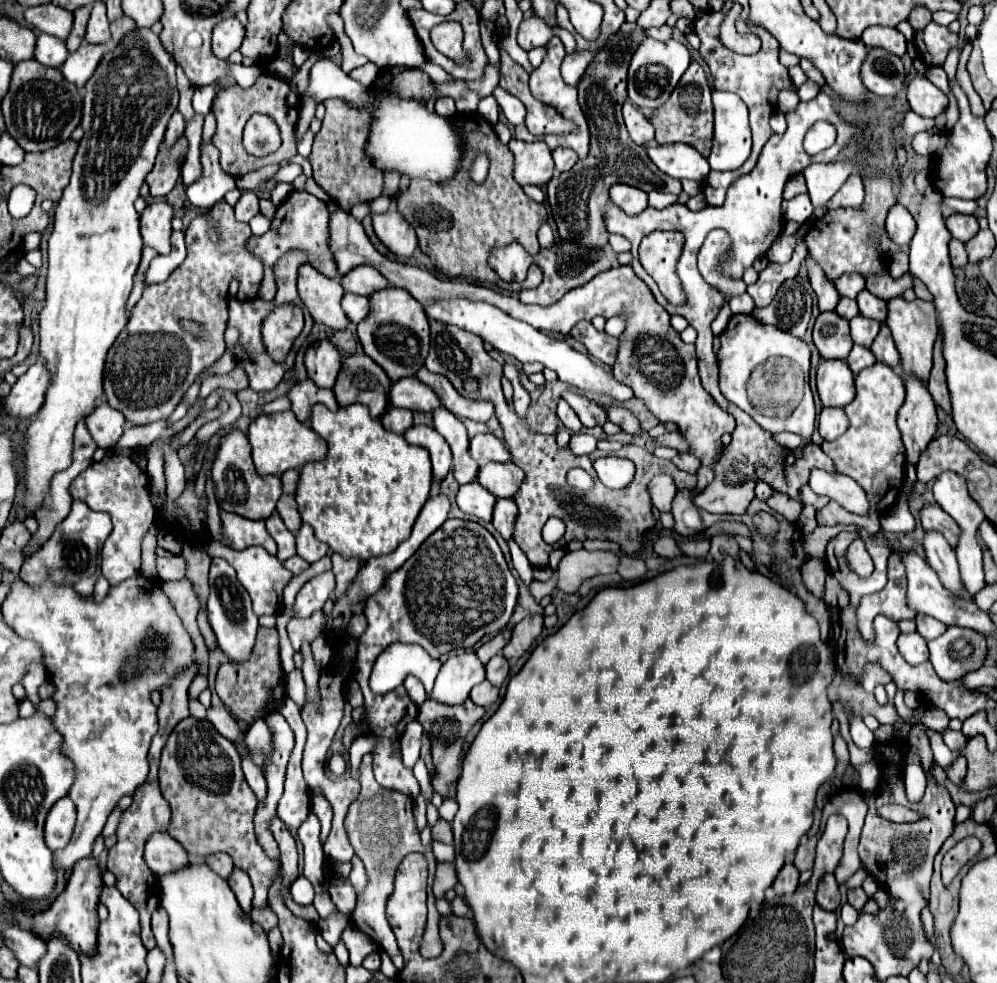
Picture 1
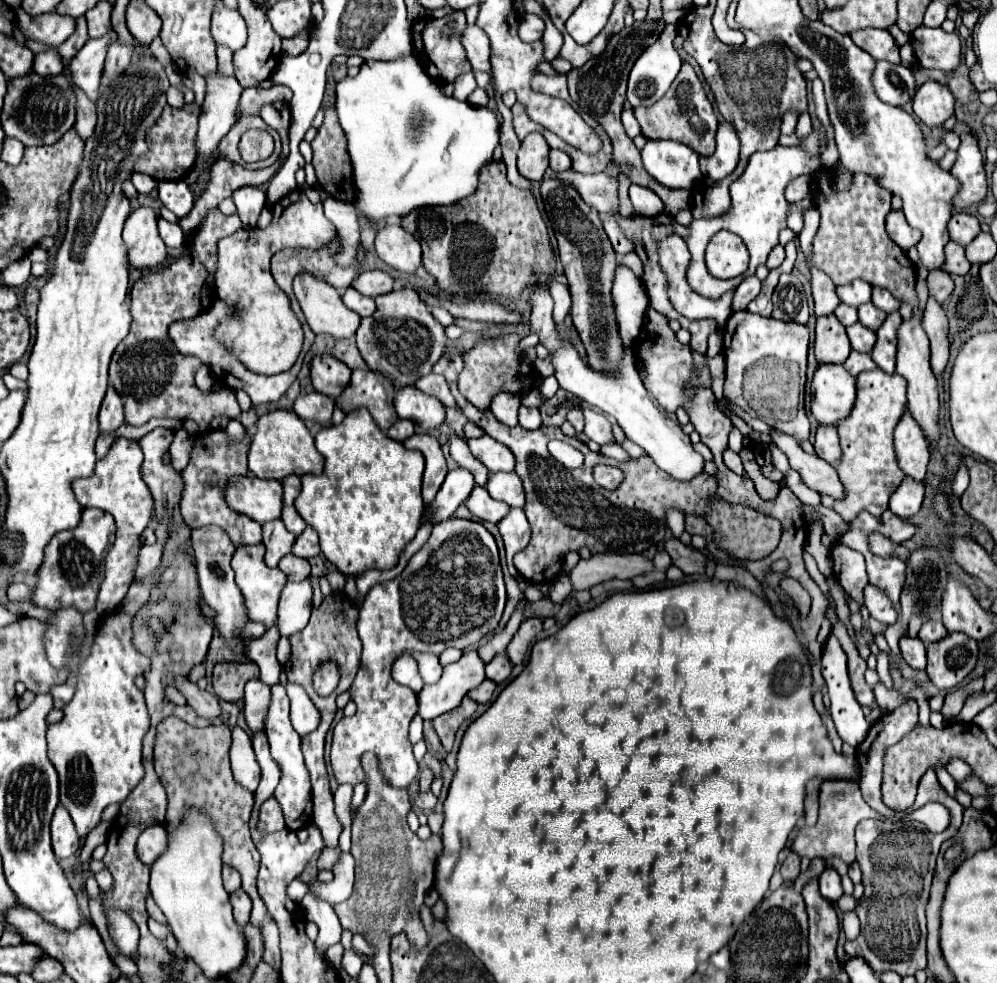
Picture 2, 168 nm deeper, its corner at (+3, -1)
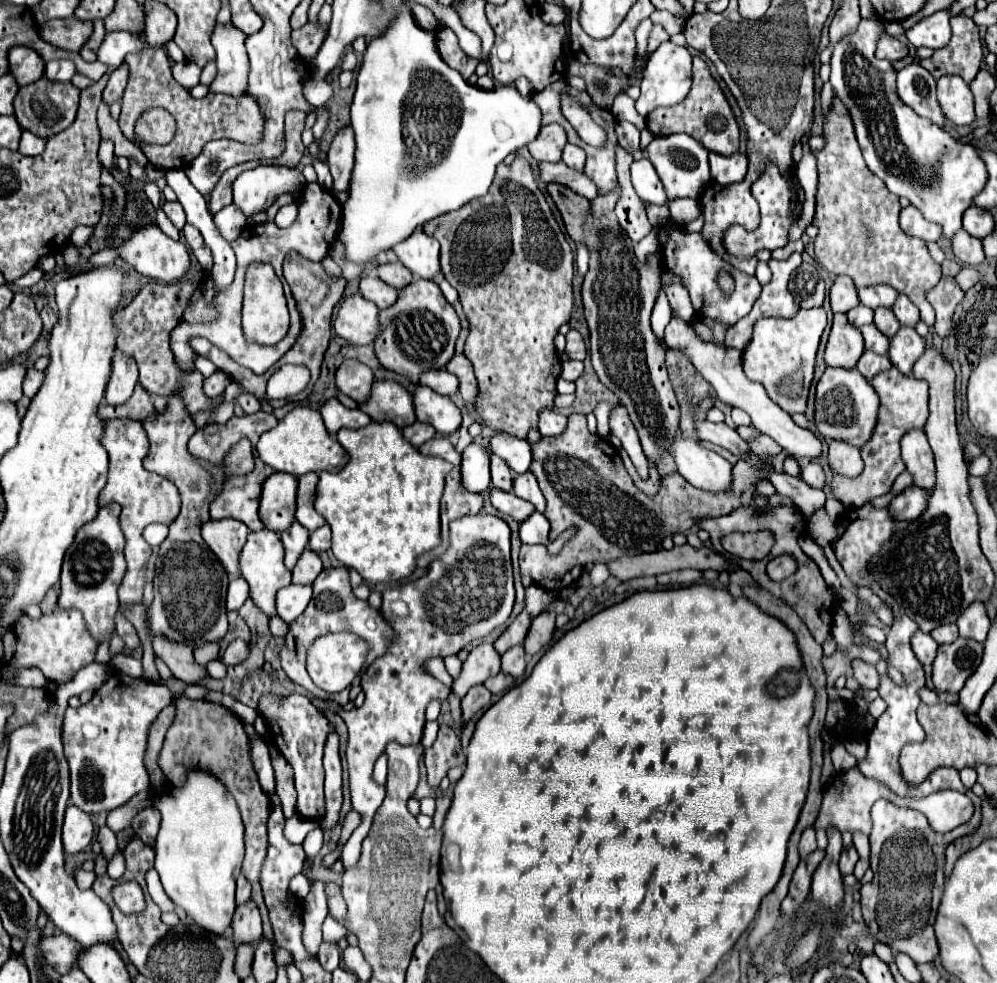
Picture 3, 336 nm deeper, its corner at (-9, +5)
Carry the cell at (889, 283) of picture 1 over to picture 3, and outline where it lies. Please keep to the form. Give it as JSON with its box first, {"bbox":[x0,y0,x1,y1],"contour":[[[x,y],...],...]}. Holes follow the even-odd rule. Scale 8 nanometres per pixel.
{"bbox":[892,294,920,328],"contour":[[[902,294],[896,298],[896,304],[892,306],[892,312],[896,314],[900,326],[916,328],[918,320],[920,320],[920,314],[918,314],[916,306],[912,306],[912,302],[908,302],[908,298],[904,298]]]}

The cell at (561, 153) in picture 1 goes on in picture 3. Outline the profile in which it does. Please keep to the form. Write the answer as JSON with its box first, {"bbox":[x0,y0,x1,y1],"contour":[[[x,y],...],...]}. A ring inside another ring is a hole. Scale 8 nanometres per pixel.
{"bbox":[562,144,586,170],"contour":[[[566,144],[564,148],[564,154],[562,154],[562,160],[570,166],[570,168],[576,168],[576,170],[582,170],[584,168],[584,162],[586,162],[586,154],[580,146],[574,146],[574,144]]]}

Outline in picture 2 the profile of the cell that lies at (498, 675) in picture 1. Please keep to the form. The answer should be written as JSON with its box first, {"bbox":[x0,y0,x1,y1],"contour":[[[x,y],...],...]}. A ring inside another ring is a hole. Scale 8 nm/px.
{"bbox":[486,654,512,684],"contour":[[[496,654],[494,660],[486,664],[486,678],[496,684],[504,682],[510,676],[510,672],[512,672],[512,664],[506,654]]]}

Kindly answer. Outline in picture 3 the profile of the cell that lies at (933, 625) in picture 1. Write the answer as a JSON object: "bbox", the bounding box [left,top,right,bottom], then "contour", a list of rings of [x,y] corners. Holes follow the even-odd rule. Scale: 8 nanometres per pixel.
{"bbox":[930,624,958,644],"contour":[[[946,624],[946,626],[940,626],[940,628],[932,630],[930,636],[938,644],[950,644],[950,642],[954,642],[958,638],[958,628],[956,628],[956,624]]]}

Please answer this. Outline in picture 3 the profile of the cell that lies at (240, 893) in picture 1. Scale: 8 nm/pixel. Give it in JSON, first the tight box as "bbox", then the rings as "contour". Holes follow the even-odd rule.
{"bbox":[232,900,262,944],"contour":[[[250,900],[236,908],[232,918],[232,940],[234,944],[258,944],[262,940],[262,920],[256,904]]]}

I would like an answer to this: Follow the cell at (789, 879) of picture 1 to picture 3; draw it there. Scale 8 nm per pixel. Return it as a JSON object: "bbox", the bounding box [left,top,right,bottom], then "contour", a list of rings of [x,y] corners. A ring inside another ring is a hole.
{"bbox":[800,828,816,858],"contour":[[[806,828],[802,832],[802,838],[800,838],[800,858],[806,858],[808,854],[812,854],[816,850],[816,832],[814,828]]]}

